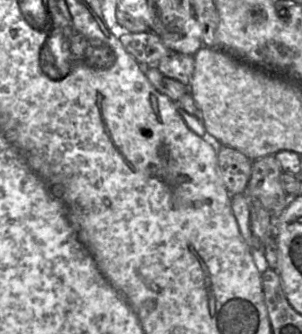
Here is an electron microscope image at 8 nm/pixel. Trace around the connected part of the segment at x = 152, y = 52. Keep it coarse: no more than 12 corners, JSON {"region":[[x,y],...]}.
{"region":[[120,31],[124,49],[143,67],[172,53],[151,31]]}

